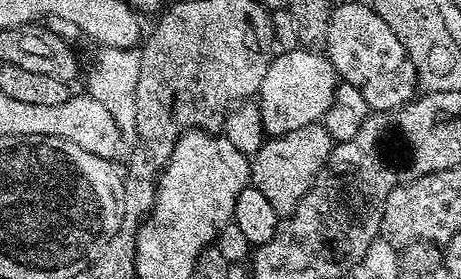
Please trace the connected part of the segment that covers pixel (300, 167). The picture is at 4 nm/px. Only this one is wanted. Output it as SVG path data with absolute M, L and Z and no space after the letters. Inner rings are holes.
M321 123L297 127L297 131L282 133L280 137L268 136L250 158L250 188L259 191L275 213L289 215L311 190L311 184L326 165L332 148L332 139Z

